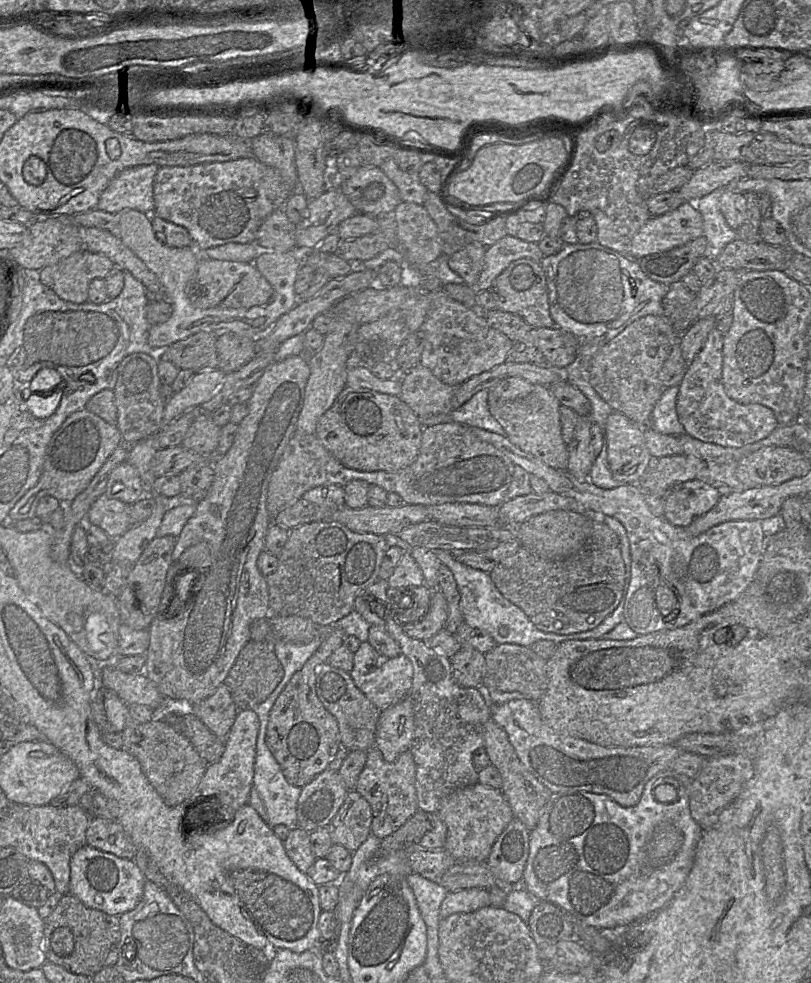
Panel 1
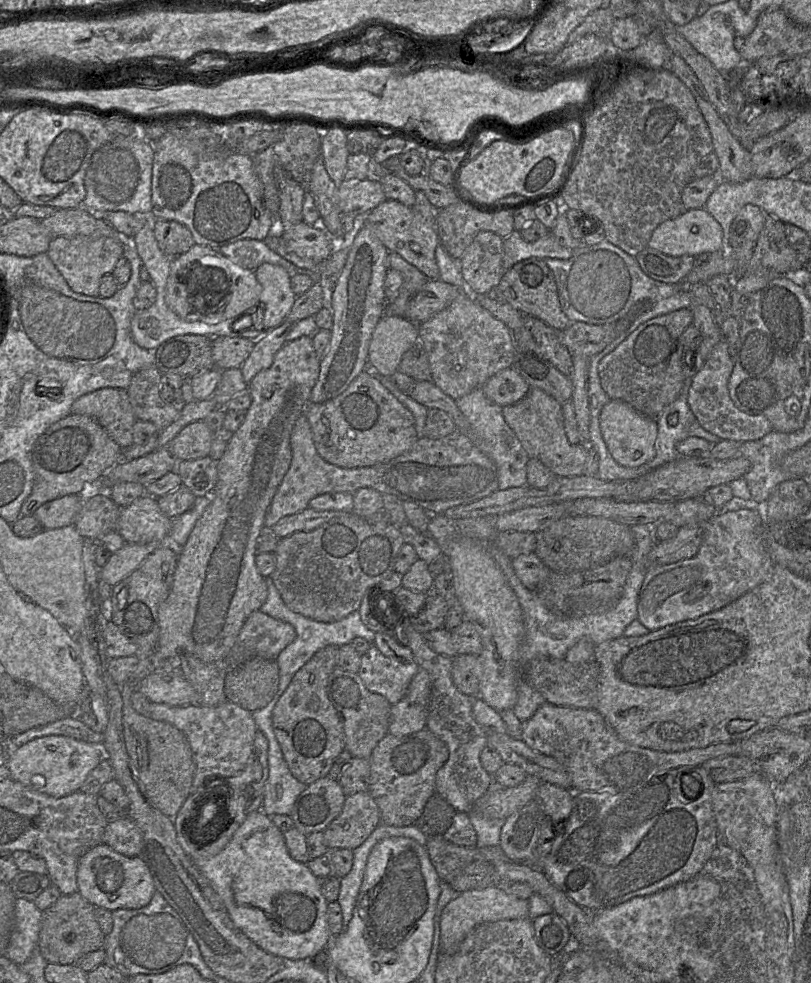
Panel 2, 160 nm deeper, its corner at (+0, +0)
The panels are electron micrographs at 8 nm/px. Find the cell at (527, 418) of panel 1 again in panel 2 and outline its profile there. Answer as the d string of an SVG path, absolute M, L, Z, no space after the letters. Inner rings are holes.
M531 388L519 402L502 407L502 414L529 458L540 460L556 477L584 474L589 445L569 442L564 430L562 404L552 396L539 388Z

